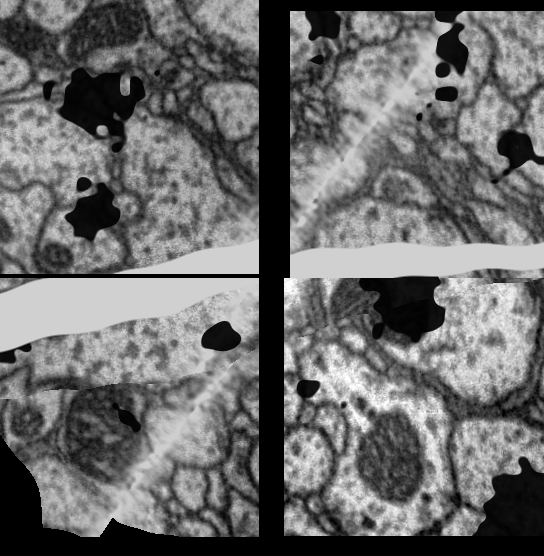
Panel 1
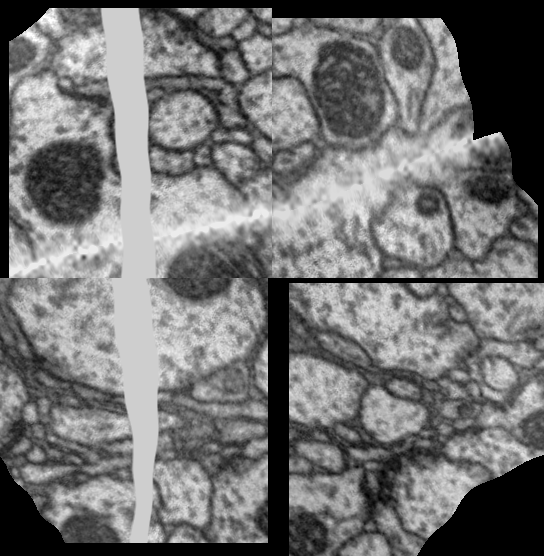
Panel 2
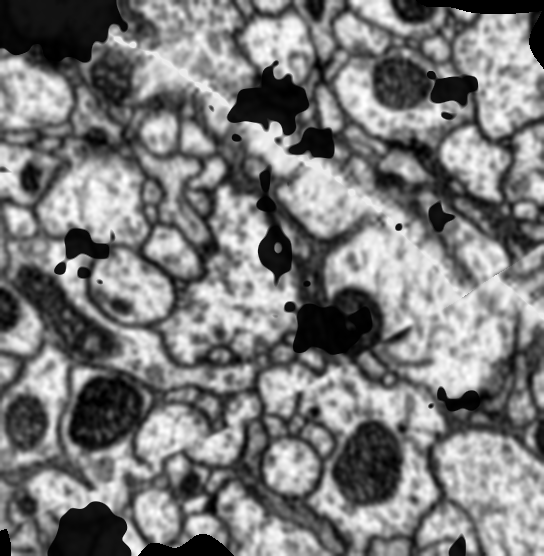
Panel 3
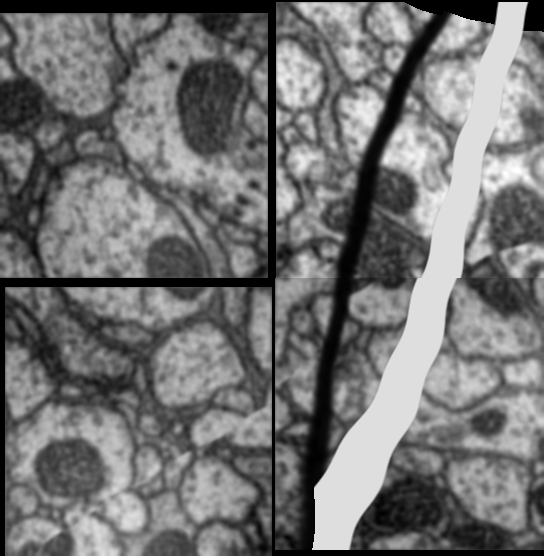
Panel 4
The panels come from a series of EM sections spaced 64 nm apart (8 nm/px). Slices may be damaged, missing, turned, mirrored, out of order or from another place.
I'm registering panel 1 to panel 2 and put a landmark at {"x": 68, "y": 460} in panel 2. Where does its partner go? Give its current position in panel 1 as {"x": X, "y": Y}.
{"x": 543, "y": 218}

